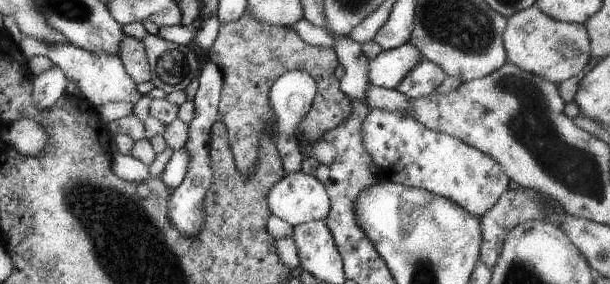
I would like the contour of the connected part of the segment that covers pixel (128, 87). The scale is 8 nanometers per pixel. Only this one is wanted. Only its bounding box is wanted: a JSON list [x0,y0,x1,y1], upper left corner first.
[17,36,140,107]

